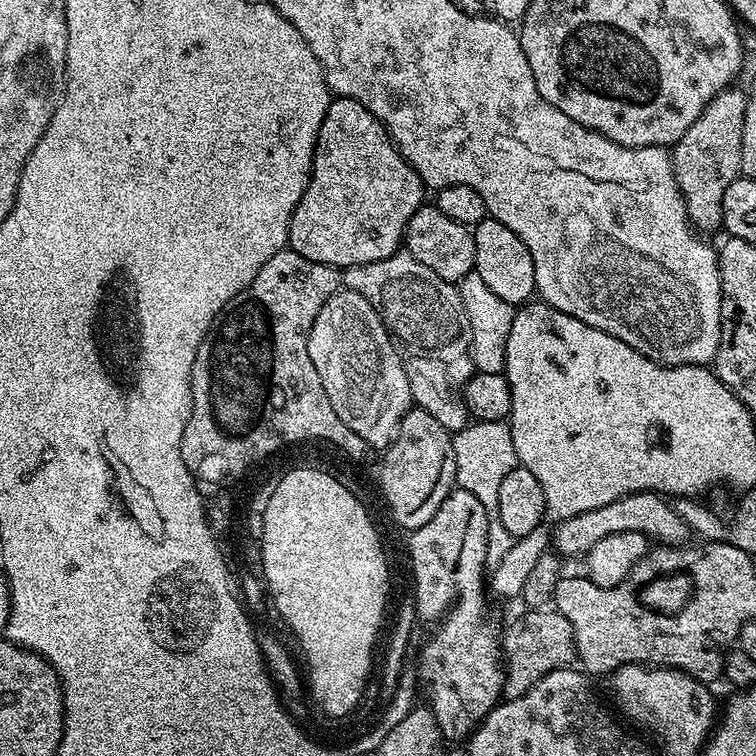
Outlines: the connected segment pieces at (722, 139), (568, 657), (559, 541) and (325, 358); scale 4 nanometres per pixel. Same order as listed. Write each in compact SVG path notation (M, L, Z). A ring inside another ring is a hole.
M740 86L723 88L698 114L698 122L682 134L682 138L671 149L672 169L680 187L682 198L686 202L688 219L692 227L701 233L709 234L722 225L722 197L730 182L741 175L742 130L746 118L748 98L745 89Z
M528 610L502 632L504 661L504 700L522 698L546 674L567 668L577 659L574 630L566 618L555 610Z
M635 492L626 494L614 502L606 502L606 506L598 506L598 510L586 510L574 518L566 518L555 525L550 540L555 551L561 557L587 557L594 542L602 542L602 538L610 538L610 534L623 532L641 532L649 541L660 546L684 546L689 543L689 528L675 512L673 505L659 492Z
M341 290L322 306L308 339L310 362L322 378L322 390L334 406L334 414L367 442L369 449L383 450L396 437L402 418L413 407L410 382L400 355L380 315L362 294Z

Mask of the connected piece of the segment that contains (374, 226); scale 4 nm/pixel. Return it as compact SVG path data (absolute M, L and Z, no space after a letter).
M336 96L332 105L326 110L326 118L322 118L322 126L318 130L308 189L306 194L302 194L302 202L298 202L298 206L290 218L288 248L293 252L302 254L302 258L310 258L310 262L322 262L341 270L353 268L366 262L378 262L390 258L396 252L401 251L406 226L412 215L425 203L424 192L426 193L426 185L421 182L420 175L410 166L410 162L406 162L406 158L402 158L402 154L392 143L388 132L382 126L382 122L378 122L378 118L374 118L374 114L370 114L370 110L366 110L366 106L362 106L362 102L351 100L345 96Z

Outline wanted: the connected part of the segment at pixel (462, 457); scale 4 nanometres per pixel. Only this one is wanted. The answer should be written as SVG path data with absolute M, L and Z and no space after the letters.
M473 421L453 435L452 445L457 487L469 490L489 514L494 514L503 479L519 465L511 425L505 421Z

